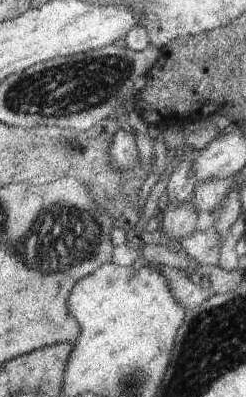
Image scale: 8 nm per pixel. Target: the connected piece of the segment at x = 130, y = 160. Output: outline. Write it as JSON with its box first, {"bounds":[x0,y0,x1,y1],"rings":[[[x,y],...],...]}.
{"bounds":[109,125,139,171],"rings":[[[125,125],[115,133],[113,143],[109,147],[109,165],[117,171],[129,171],[139,160],[135,131]]]}

